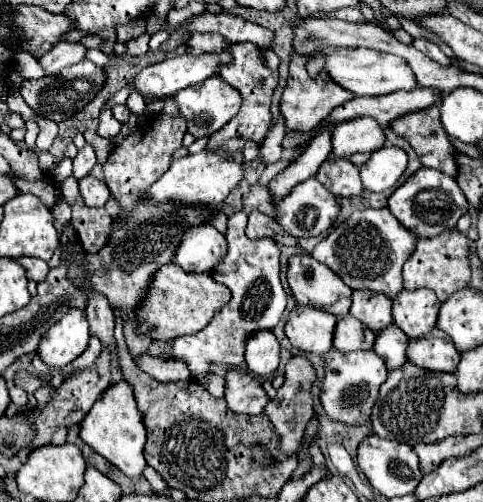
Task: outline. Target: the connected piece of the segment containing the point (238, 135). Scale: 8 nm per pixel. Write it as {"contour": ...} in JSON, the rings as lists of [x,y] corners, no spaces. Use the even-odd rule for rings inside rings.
{"contour":[[[209,32],[209,34],[193,34],[189,44],[187,44],[187,52],[191,54],[201,54],[201,52],[231,52],[233,60],[231,64],[227,66],[221,66],[219,70],[219,76],[223,76],[223,80],[227,84],[231,84],[235,90],[241,92],[243,96],[243,106],[239,110],[239,114],[235,118],[231,118],[231,122],[227,122],[223,126],[223,130],[217,130],[215,134],[209,136],[209,144],[207,148],[223,148],[227,150],[229,154],[235,154],[235,152],[241,152],[243,150],[243,144],[247,140],[253,140],[257,144],[263,142],[267,130],[269,130],[269,124],[271,124],[271,112],[269,112],[269,106],[271,106],[271,94],[279,82],[279,74],[277,70],[267,70],[265,68],[265,62],[257,50],[257,46],[253,42],[237,42],[237,44],[231,44],[227,42],[221,34],[215,34],[215,32]]]}

